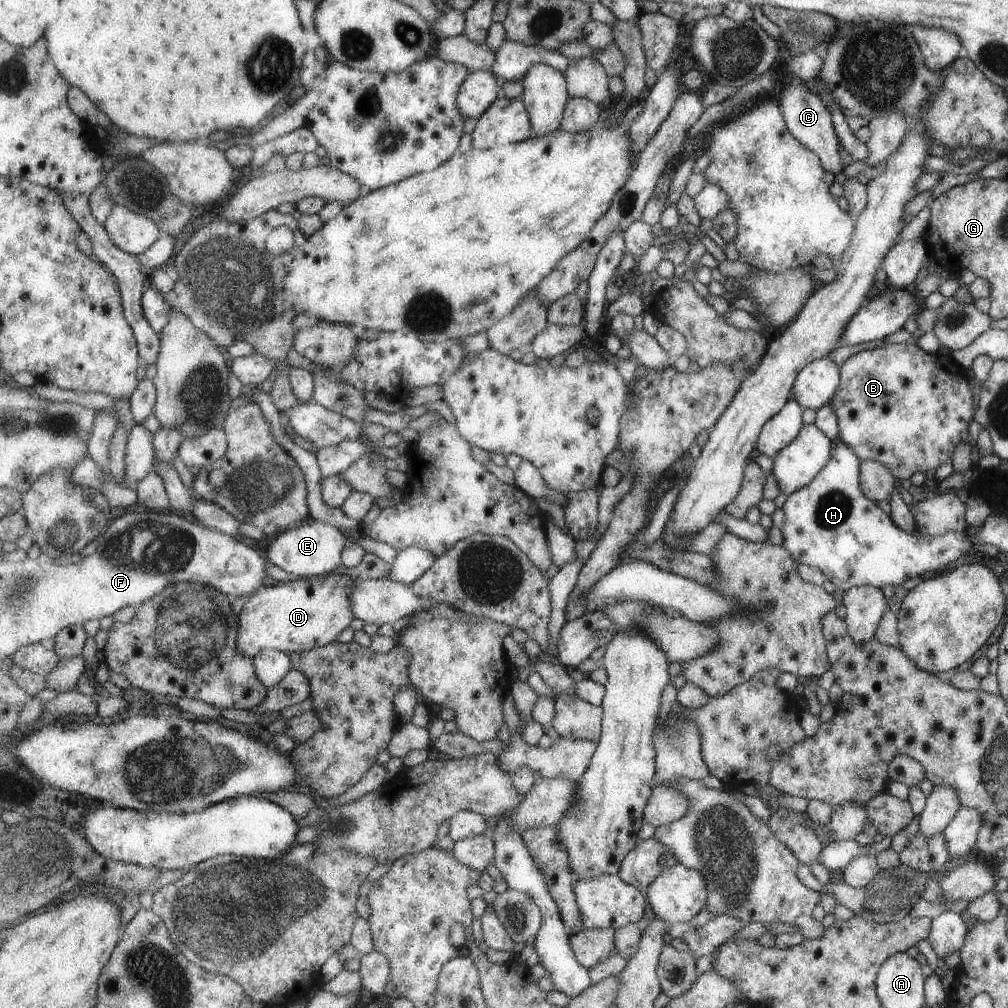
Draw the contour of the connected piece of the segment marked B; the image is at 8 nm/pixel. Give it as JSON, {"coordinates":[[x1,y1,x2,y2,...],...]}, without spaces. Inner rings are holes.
{"coordinates":[[902,341,901,343,876,346,875,348,871,348,871,350,863,349,849,356,842,363,841,368,838,390,834,392,829,402,837,419,838,436,854,451,859,460,869,459,870,461,877,461,884,464,898,484,909,479,914,472,925,473,927,470,935,470,939,464,943,464,943,462,951,458,951,454,953,454,953,450,955,450,955,446,957,446,959,442,972,444,969,440,969,434,967,434,967,422,969,422,971,416,973,416,973,408,971,408,973,396,971,396,971,390,969,390,969,386,967,386,965,370,959,366,959,372,957,372,957,364,953,362,952,358,949,358,949,353,943,354,943,362,941,362,940,354,927,354,927,362,925,362,925,352,923,352,923,350,919,350,917,346,913,346,913,343]]}

